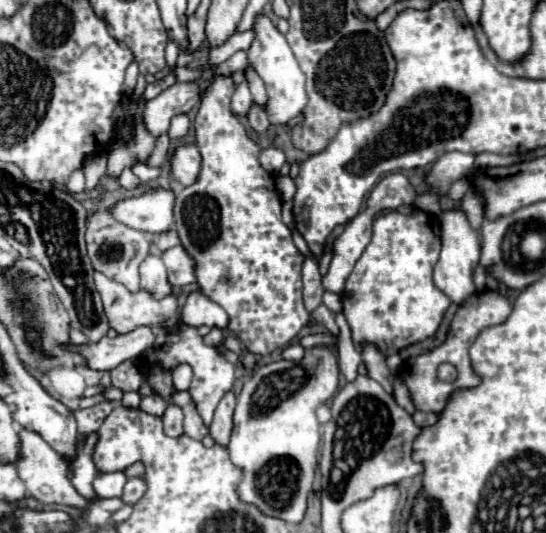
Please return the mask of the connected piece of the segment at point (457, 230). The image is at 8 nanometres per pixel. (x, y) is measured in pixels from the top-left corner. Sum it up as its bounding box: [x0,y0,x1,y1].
[434,208,480,304]

